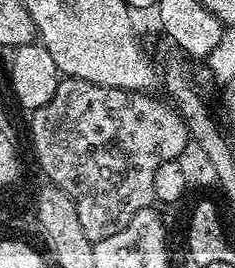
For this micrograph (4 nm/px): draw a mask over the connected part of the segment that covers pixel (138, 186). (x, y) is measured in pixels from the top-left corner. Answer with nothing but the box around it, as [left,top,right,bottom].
[29,77,191,242]

